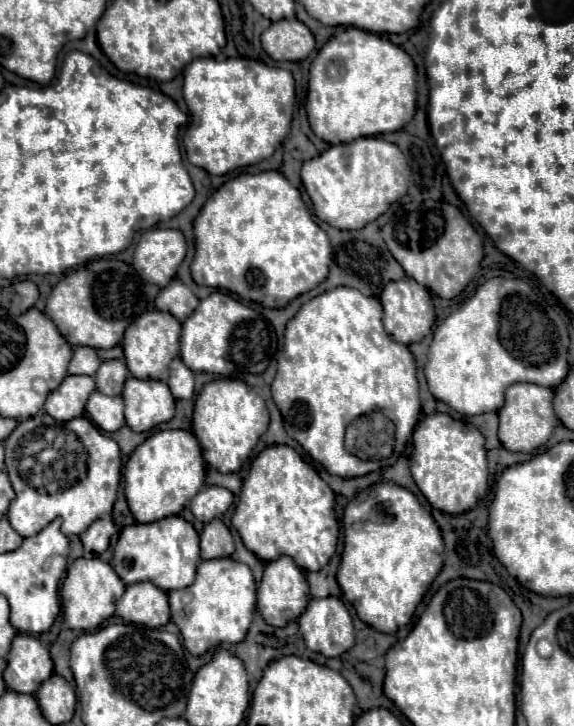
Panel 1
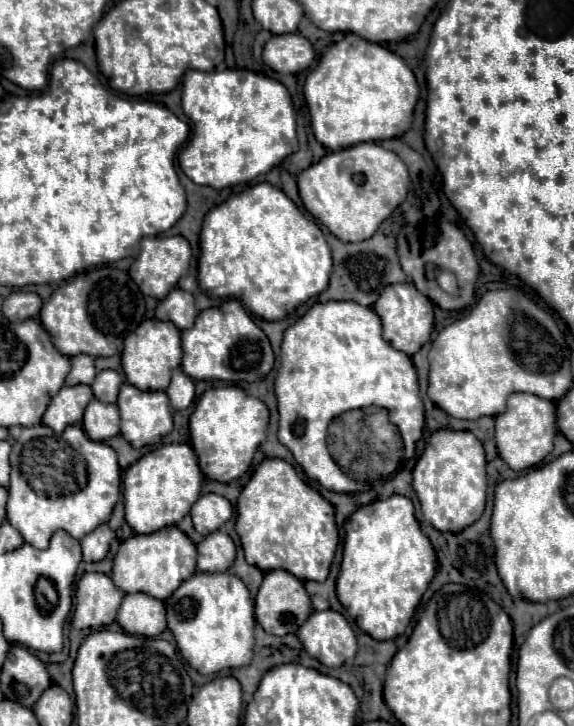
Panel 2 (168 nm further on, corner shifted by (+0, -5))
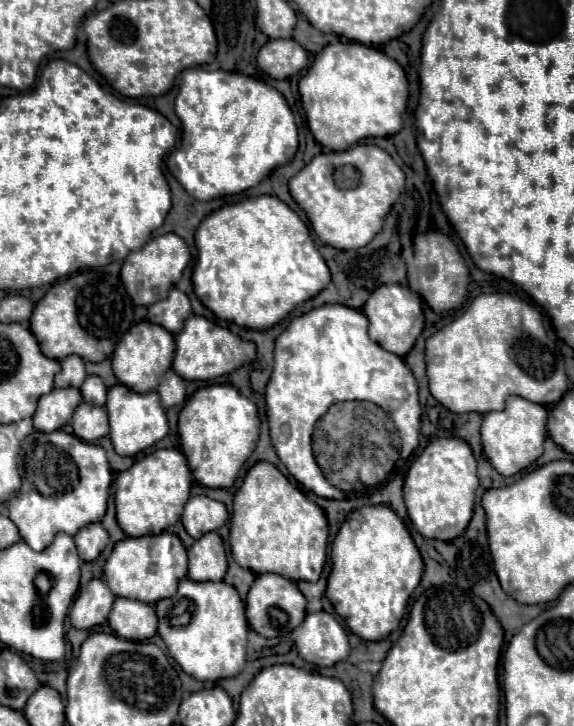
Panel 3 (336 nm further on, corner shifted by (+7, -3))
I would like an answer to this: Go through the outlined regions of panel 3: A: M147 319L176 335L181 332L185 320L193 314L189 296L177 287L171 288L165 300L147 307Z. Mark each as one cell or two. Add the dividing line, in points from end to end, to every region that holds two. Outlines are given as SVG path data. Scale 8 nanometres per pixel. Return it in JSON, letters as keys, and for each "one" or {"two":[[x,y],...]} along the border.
{"A":"one"}

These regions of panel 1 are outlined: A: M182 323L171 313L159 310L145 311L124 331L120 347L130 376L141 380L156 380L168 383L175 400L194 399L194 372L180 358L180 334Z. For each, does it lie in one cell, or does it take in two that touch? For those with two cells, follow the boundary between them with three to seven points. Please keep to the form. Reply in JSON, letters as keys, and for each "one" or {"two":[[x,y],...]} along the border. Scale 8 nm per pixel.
{"A":{"two":[[179,356],[169,364],[167,381]]}}

